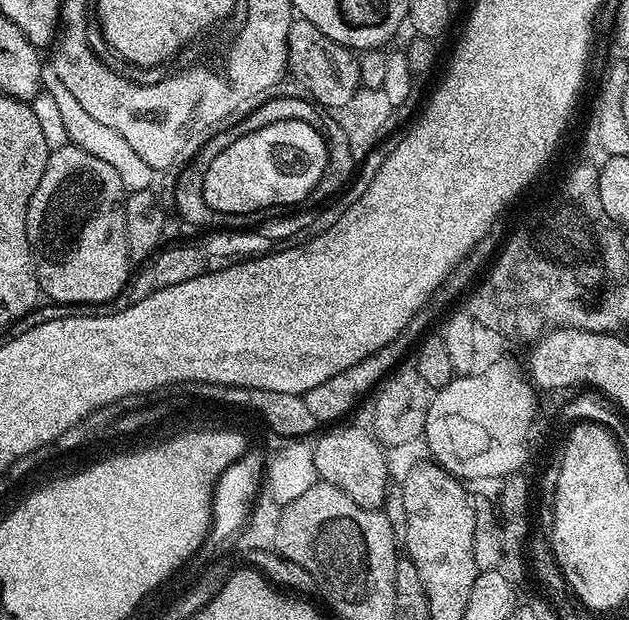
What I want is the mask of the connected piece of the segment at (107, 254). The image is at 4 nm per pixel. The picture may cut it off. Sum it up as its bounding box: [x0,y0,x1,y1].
[26,145,130,305]

